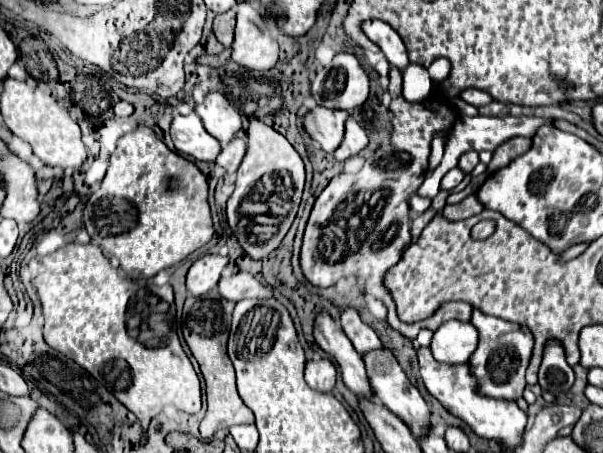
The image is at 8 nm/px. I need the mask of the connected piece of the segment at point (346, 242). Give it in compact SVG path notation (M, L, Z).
M390 68L388 92L392 96L390 110L394 112L390 144L378 148L372 160L364 162L358 174L338 174L330 180L330 184L318 196L308 218L300 262L306 280L318 288L334 286L340 278L346 278L350 274L364 278L366 294L372 294L388 306L388 324L412 340L416 338L420 328L436 330L442 322L452 318L468 322L472 314L472 306L466 302L444 302L430 318L406 324L398 318L392 294L384 286L386 272L398 264L404 250L410 246L408 200L424 182L424 172L428 170L430 156L430 134L450 128L456 120L456 114L450 108L444 110L444 116L444 112L440 114L434 108L434 104L446 102L440 94L428 98L422 104L408 102L402 96L402 72L398 68Z

